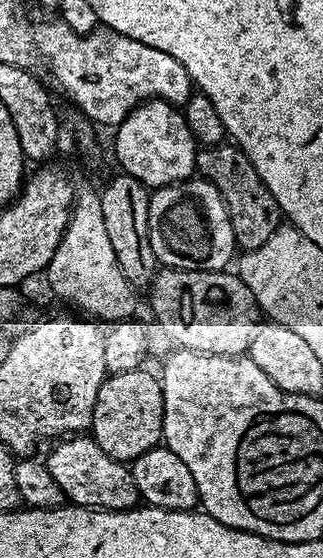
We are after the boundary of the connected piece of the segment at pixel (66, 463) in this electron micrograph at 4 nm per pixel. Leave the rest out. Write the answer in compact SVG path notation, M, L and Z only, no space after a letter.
M77 434L65 438L56 445L57 449L47 459L51 478L59 482L66 501L78 508L91 508L103 512L127 512L138 507L139 497L133 481L133 470L128 463L112 460L93 441L92 435Z

